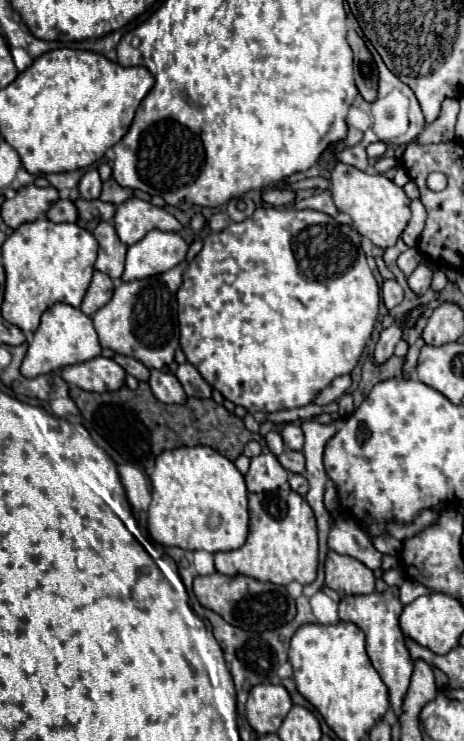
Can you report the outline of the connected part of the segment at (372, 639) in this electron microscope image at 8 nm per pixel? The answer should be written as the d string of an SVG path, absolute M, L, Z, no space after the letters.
M389 587L383 593L369 593L369 595L341 595L339 601L339 619L341 621L351 621L355 623L367 637L367 653L369 659L373 663L373 667L377 669L377 673L381 675L383 683L389 689L389 701L391 707L395 709L395 713L401 713L401 703L405 697L405 691L409 687L409 679L413 673L413 661L409 657L409 651L405 647L405 637L399 629L399 615L403 611L403 605L399 601L399 589L397 587Z

